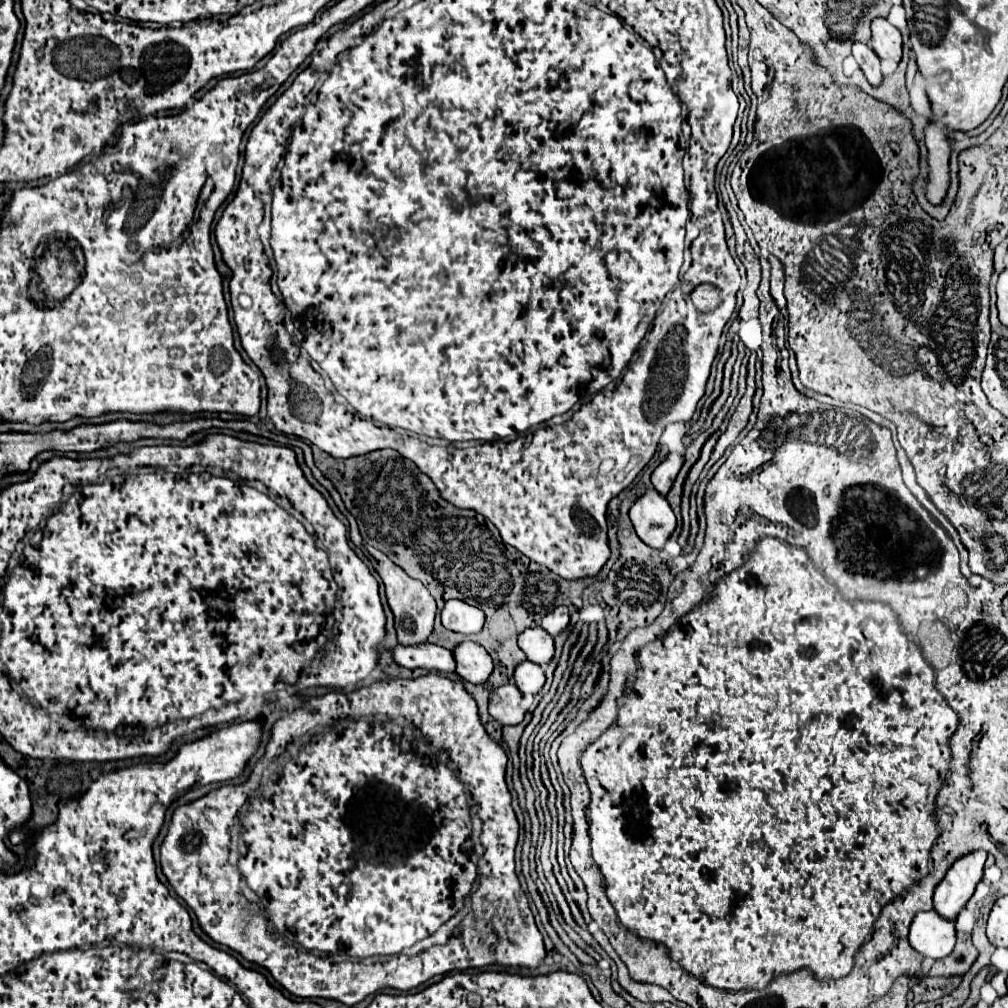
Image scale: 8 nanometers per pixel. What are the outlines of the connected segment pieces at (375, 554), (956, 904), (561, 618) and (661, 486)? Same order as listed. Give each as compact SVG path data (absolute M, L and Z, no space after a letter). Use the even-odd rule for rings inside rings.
M339 499L337 507L341 509L341 513L349 519L351 523L351 531L353 531L353 543L363 549L369 557L371 557L371 563L373 563L373 569L379 573L383 585L385 585L385 593L387 593L387 603L395 615L395 629L397 629L397 639L399 639L399 645L405 645L405 647L411 647L411 645L423 645L427 643L427 637L431 635L433 631L433 623L435 623L435 615L437 615L437 605L435 605L435 599L429 595L429 591L425 589L425 585L421 585L421 581L417 579L411 579L399 565L395 565L385 553L369 547L363 543L363 537L357 529L357 523L355 523L355 517L349 515L343 499Z
M973 851L957 859L939 883L933 895L933 909L947 921L955 921L967 901L973 897L977 883L983 879L983 865L987 853Z
M555 607L551 613L545 615L541 621L541 627L551 635L557 637L561 631L565 631L569 625L569 609L567 607Z
M669 453L667 459L651 475L653 489L661 495L667 495L675 477L677 477L677 473L679 473L679 469L681 469L681 465L683 465L683 457L677 455L677 453Z

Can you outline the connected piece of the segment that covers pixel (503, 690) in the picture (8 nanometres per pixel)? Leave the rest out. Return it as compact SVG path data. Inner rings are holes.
M507 683L491 691L489 715L501 725L519 725L525 717L525 711L521 709L521 697L523 695L515 683Z

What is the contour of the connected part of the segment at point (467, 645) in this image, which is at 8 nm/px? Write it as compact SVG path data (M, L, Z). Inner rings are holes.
M471 641L461 643L455 651L455 663L457 663L457 675L473 685L483 685L489 681L493 673L493 661L489 653Z

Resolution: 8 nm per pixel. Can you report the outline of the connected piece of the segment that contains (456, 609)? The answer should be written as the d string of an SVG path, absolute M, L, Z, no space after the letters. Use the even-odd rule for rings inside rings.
M453 599L447 601L443 611L441 611L441 621L443 627L455 633L465 633L465 635L473 635L479 633L485 621L485 613L479 607L467 605L465 601Z

